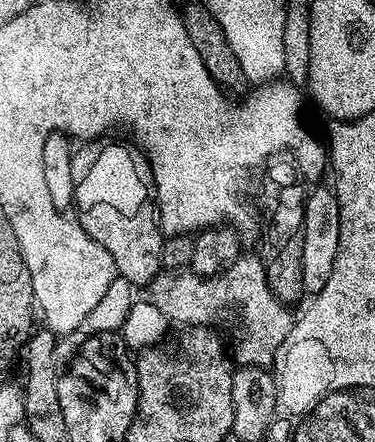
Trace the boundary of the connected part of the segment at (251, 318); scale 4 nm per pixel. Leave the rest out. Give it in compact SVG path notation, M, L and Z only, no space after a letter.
M241 255L241 257L239 257L239 259L237 259L237 261L234 262L228 270L226 270L226 272L220 273L216 277L199 277L198 274L191 271L185 271L185 273L168 273L168 271L161 272L160 276L154 278L151 285L147 286L146 297L147 300L151 301L154 307L158 307L158 311L162 311L162 315L166 315L168 317L169 322L176 324L177 321L177 323L180 324L180 327L191 327L193 325L211 326L213 323L216 323L212 321L236 320L236 353L234 349L234 357L235 360L244 367L271 366L272 360L276 357L278 347L282 347L282 339L286 339L286 335L290 335L290 331L292 330L292 326L294 324L293 310L289 308L289 306L283 305L282 302L276 298L274 293L270 291L268 280L264 274L264 264L261 263L259 256L256 255L252 255L252 257L248 257L248 255Z

